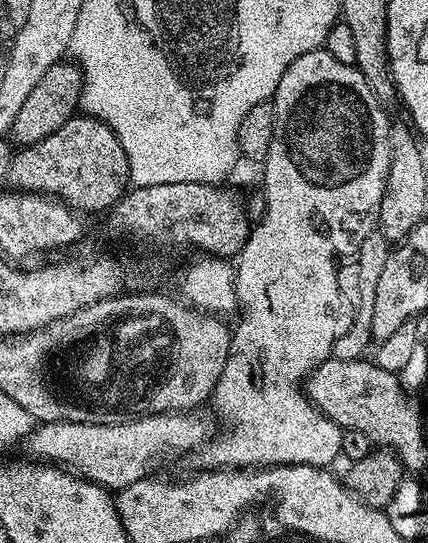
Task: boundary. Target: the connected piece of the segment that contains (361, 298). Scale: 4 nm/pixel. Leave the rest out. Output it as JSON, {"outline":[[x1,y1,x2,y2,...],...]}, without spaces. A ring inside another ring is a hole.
{"outline":[[374,231,364,239,356,253,338,268,337,280,342,304,344,307,352,309,351,325,348,327,347,333,340,332,333,343,333,355,338,359,362,358,368,343,372,342,370,327,375,307,376,286,379,285,380,274,383,273,390,250,391,247,385,235,380,231]]}

